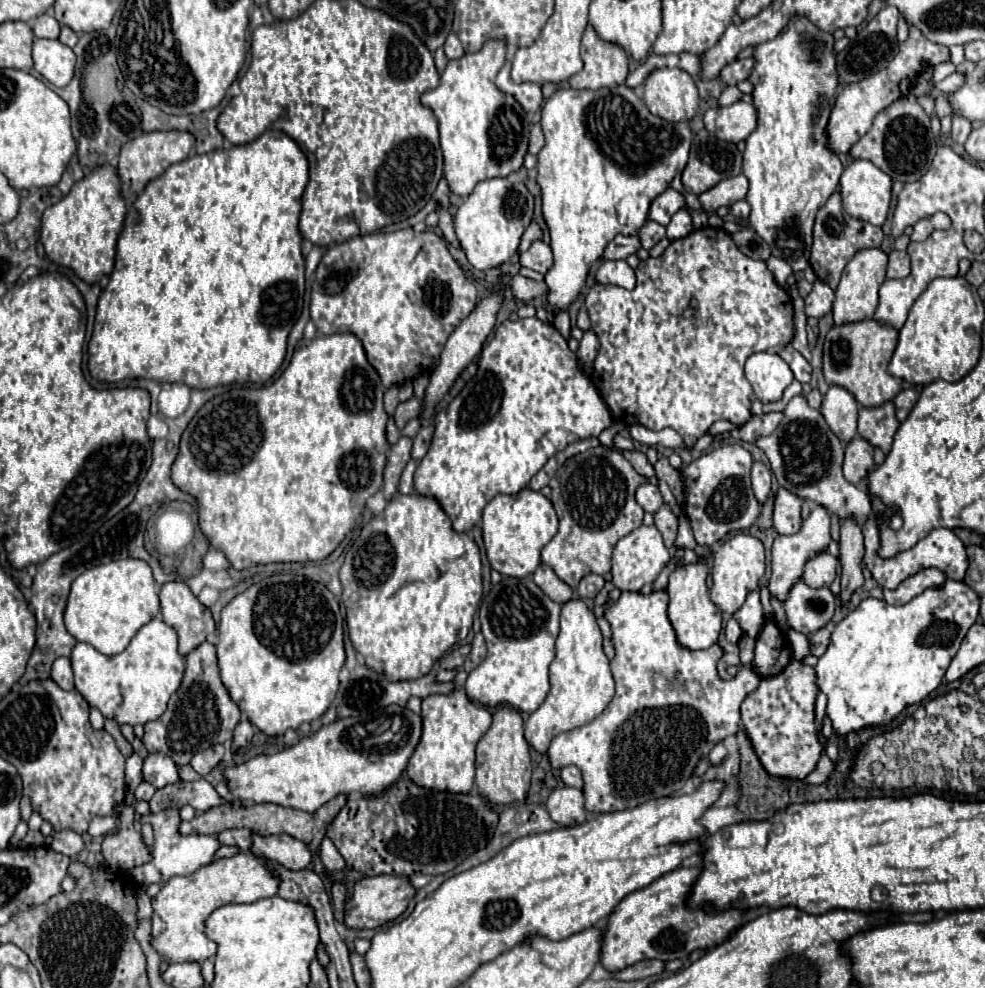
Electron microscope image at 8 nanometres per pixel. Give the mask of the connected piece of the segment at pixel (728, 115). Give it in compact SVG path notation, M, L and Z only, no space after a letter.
M735 102L731 106L717 106L707 110L703 122L705 128L719 140L737 144L741 140L747 140L747 136L755 130L757 112L753 104Z

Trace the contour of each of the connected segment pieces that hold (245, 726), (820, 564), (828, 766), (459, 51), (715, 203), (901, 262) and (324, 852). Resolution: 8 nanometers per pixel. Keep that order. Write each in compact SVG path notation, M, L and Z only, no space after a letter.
M243 716L241 722L239 722L237 728L235 728L233 744L235 744L237 748L243 748L243 746L247 746L247 744L251 742L251 738L253 738L253 724L249 722L247 716Z
M827 550L811 556L803 570L803 582L811 588L829 586L837 574L837 558Z
M823 749L821 758L817 764L817 768L808 775L808 777L804 780L804 783L816 785L824 783L833 771L833 768L833 762L829 759L829 757L825 753L825 750Z
M451 32L451 34L447 36L447 42L445 42L443 50L445 50L445 56L447 56L449 60L461 58L461 56L465 54L465 50L463 50L463 44L461 44L461 40L457 38L457 34L455 34L455 32Z
M739 174L735 178L721 180L715 188L703 192L699 196L699 200L701 200L705 212L713 214L719 206L731 206L737 200L745 200L747 192L749 192L749 180L743 174Z
M893 250L889 254L889 268L887 268L887 278L907 278L911 272L911 262L907 252Z
M325 838L323 844L321 844L321 860L323 860L323 866L331 872L347 870L347 864L345 864L343 856L337 852L337 848L331 844L329 838Z

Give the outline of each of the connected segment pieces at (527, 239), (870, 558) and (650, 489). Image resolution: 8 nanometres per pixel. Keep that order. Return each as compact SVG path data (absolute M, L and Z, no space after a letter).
M533 220L529 226L527 226L527 230L525 230L525 234L523 234L523 238L521 238L521 244L519 244L519 252L523 252L523 250L527 250L535 240L543 239L543 230L541 230L541 226L537 224L537 220Z
M873 514L867 520L867 524L863 526L863 534L865 534L865 564L871 570L873 578L879 582L881 588L887 590L895 590L903 580L911 578L913 574L921 572L923 568L939 568L943 570L951 580L963 580L965 572L967 572L967 554L965 554L965 546L961 544L961 540L947 528L937 528L933 530L929 536L925 536L923 540L919 540L911 550L899 552L897 556L883 560L877 556L877 548L879 548L879 532L875 528L873 522Z
M645 482L645 484L641 484L641 486L637 488L637 502L639 502L639 506L641 506L645 512L655 514L655 512L661 508L663 498L661 498L659 488L657 488L655 484Z

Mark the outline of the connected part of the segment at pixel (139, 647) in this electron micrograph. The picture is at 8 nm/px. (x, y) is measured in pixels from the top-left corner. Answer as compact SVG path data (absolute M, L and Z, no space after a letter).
M153 618L149 624L145 624L135 634L131 644L117 656L105 656L97 652L91 644L77 642L71 652L71 666L75 672L75 688L85 696L89 706L99 708L105 718L113 718L117 720L117 724L131 724L131 726L147 724L163 716L171 694L175 694L175 690L181 686L185 674L183 656L177 650L177 632L171 626L167 626L161 618Z

